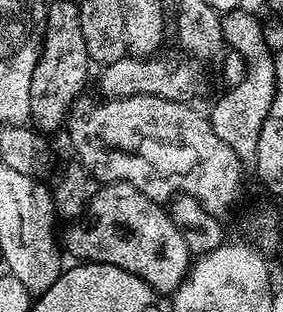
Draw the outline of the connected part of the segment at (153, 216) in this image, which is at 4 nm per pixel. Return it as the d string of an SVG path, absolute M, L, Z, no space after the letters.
M109 181L101 184L93 192L84 214L65 224L62 229L62 249L65 254L77 257L80 263L95 263L97 265L113 265L122 267L122 271L130 271L138 275L154 291L171 295L184 281L190 268L190 254L186 247L186 239L182 239L182 231L172 221L167 208L161 202L150 199L125 181Z

